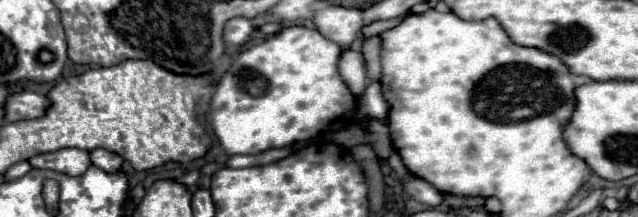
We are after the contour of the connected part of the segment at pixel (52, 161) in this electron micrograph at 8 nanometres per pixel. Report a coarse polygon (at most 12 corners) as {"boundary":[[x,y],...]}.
{"boundary":[[62,148],[38,154],[32,168],[80,176],[90,166],[86,150]]}

